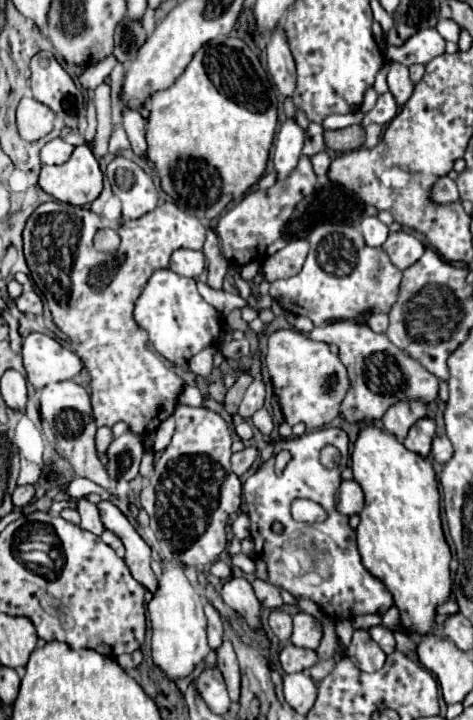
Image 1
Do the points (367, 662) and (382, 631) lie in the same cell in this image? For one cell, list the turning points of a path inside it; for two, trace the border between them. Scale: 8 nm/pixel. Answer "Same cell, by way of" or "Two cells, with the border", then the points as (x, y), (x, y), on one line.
Two cells, with the border (368, 631), (370, 633), (370, 636), (372, 637), (372, 640), (374, 640), (374, 642), (378, 644), (380, 648), (382, 648), (384, 654), (387, 655)

